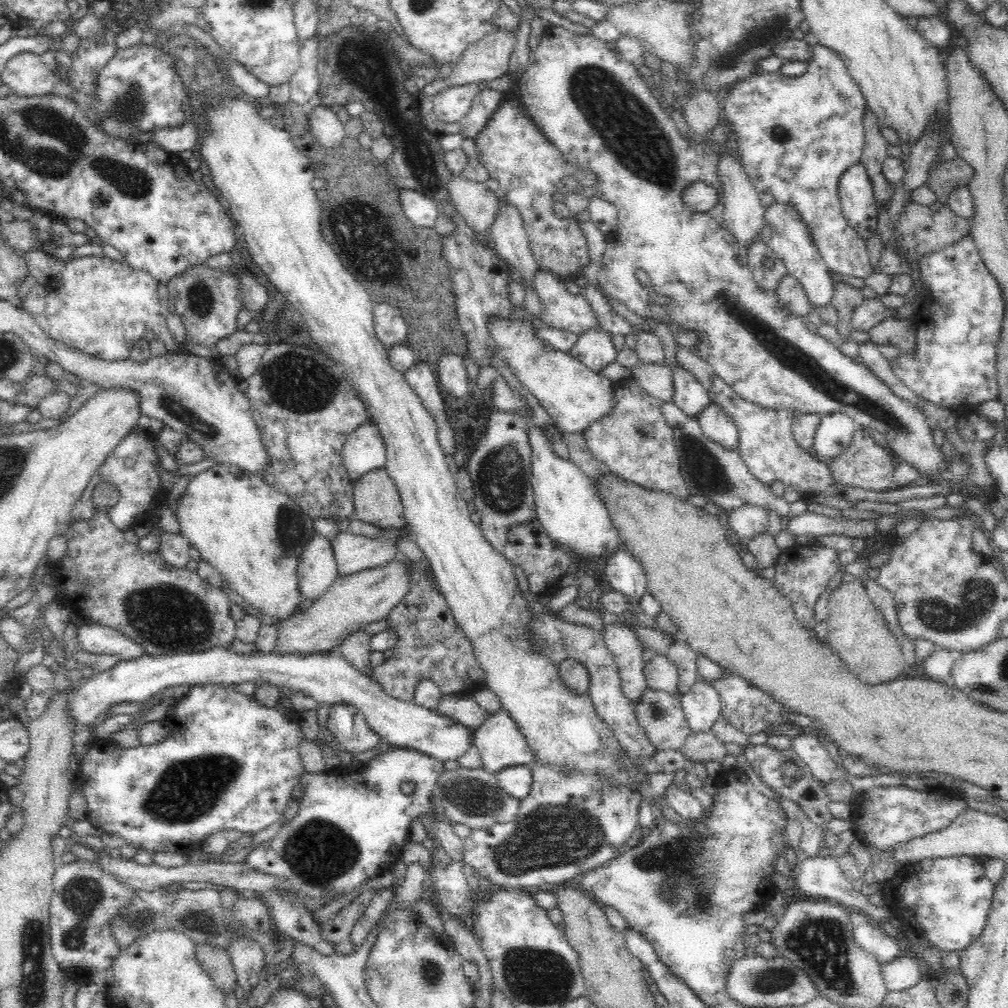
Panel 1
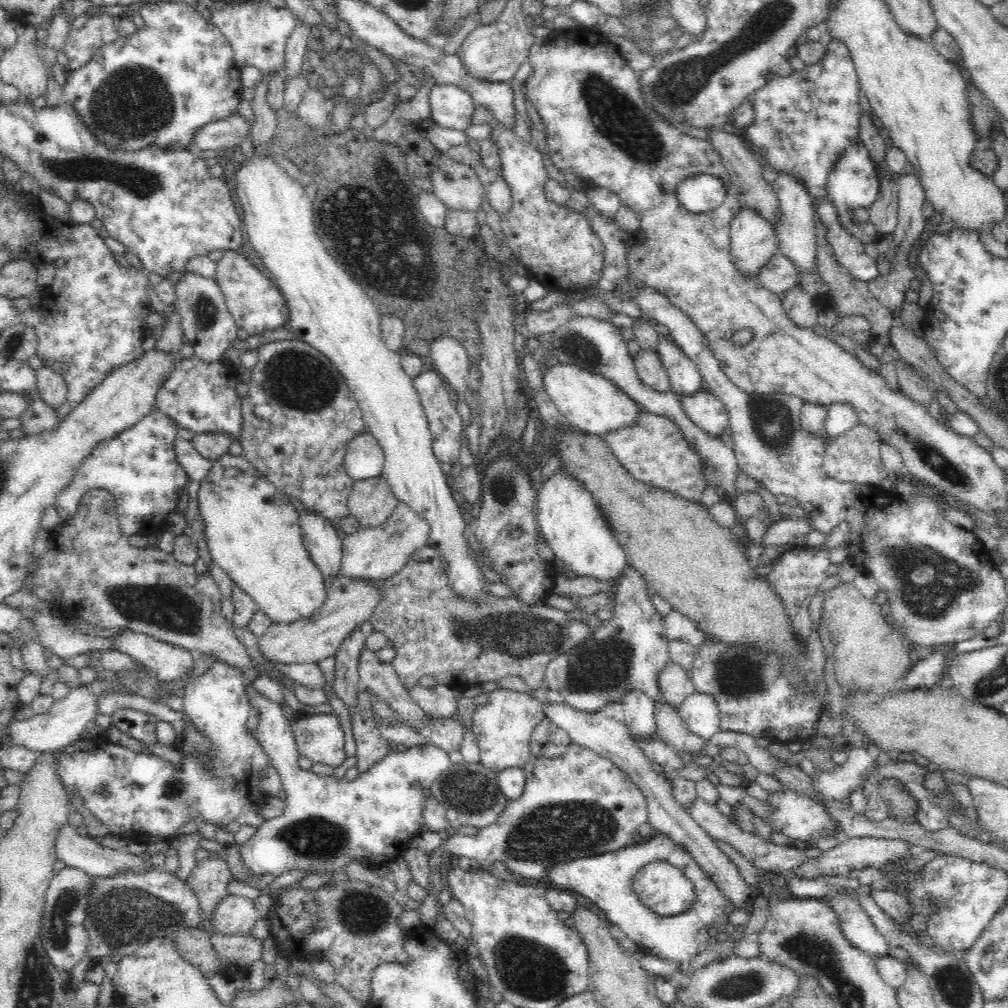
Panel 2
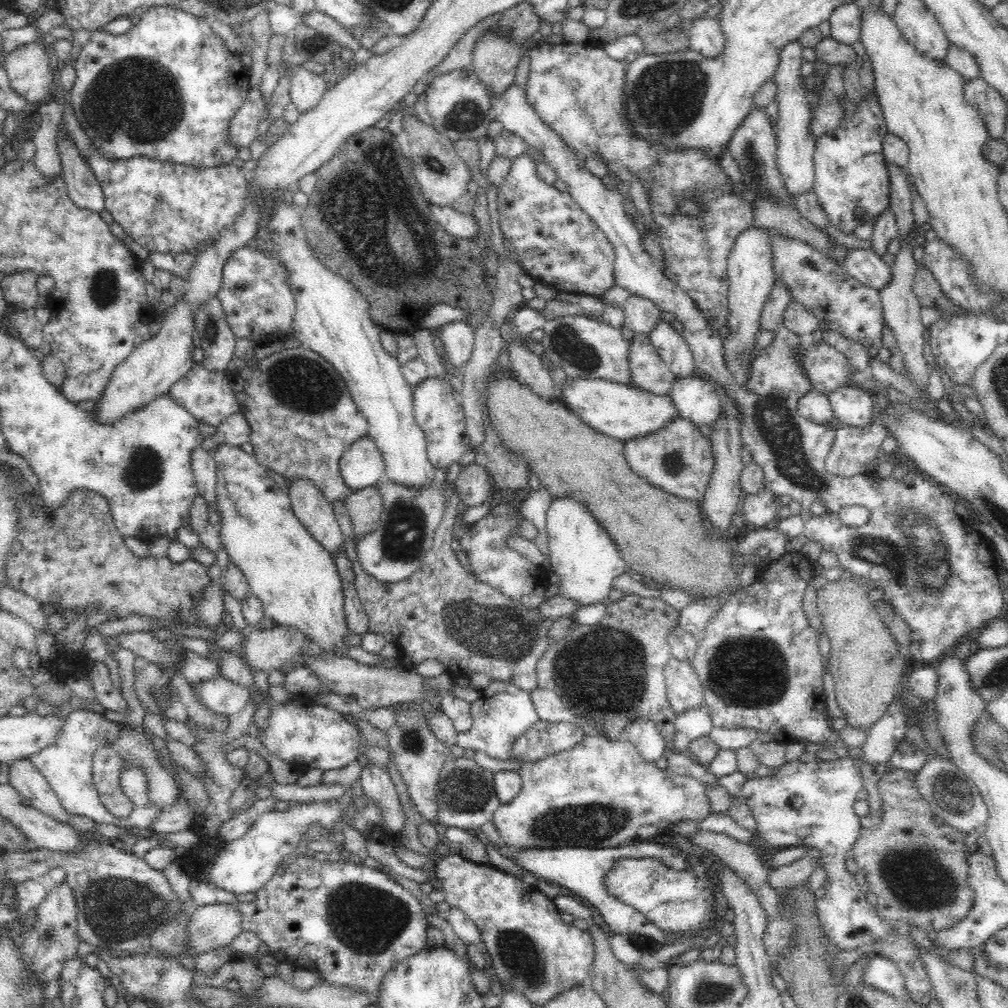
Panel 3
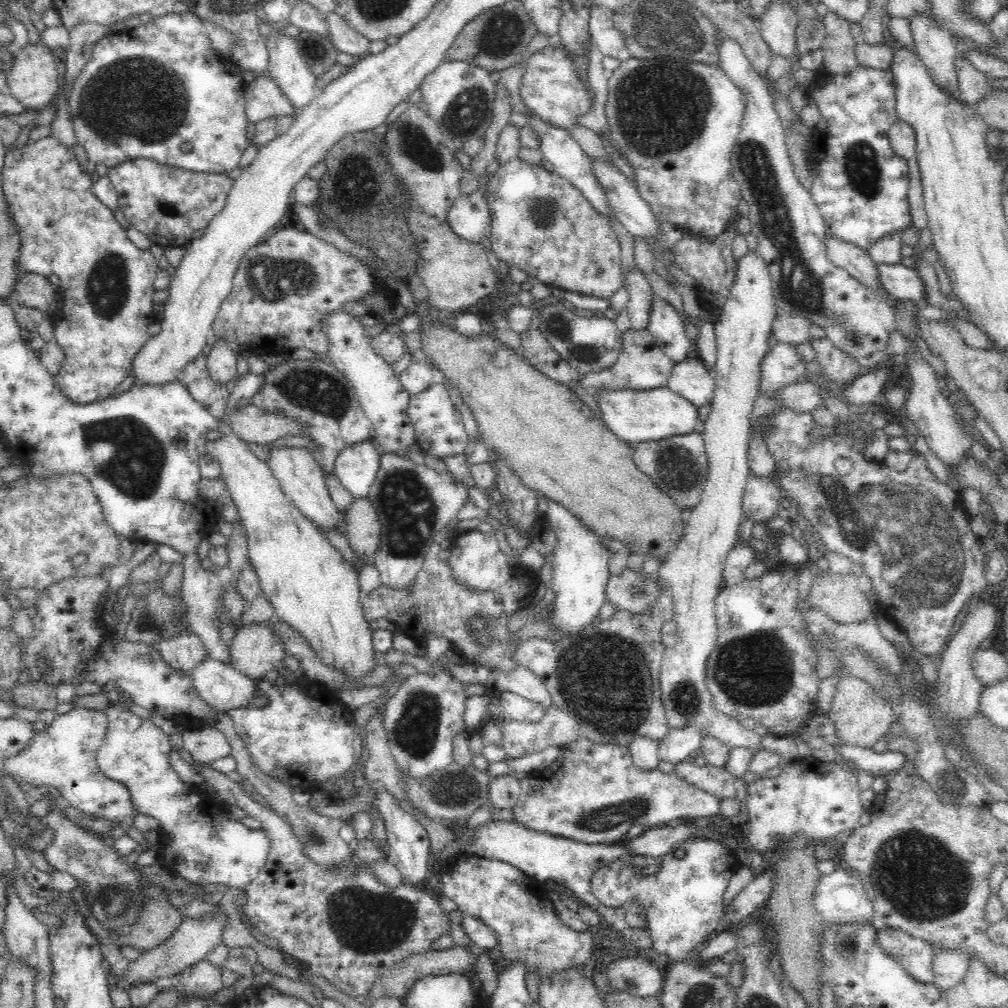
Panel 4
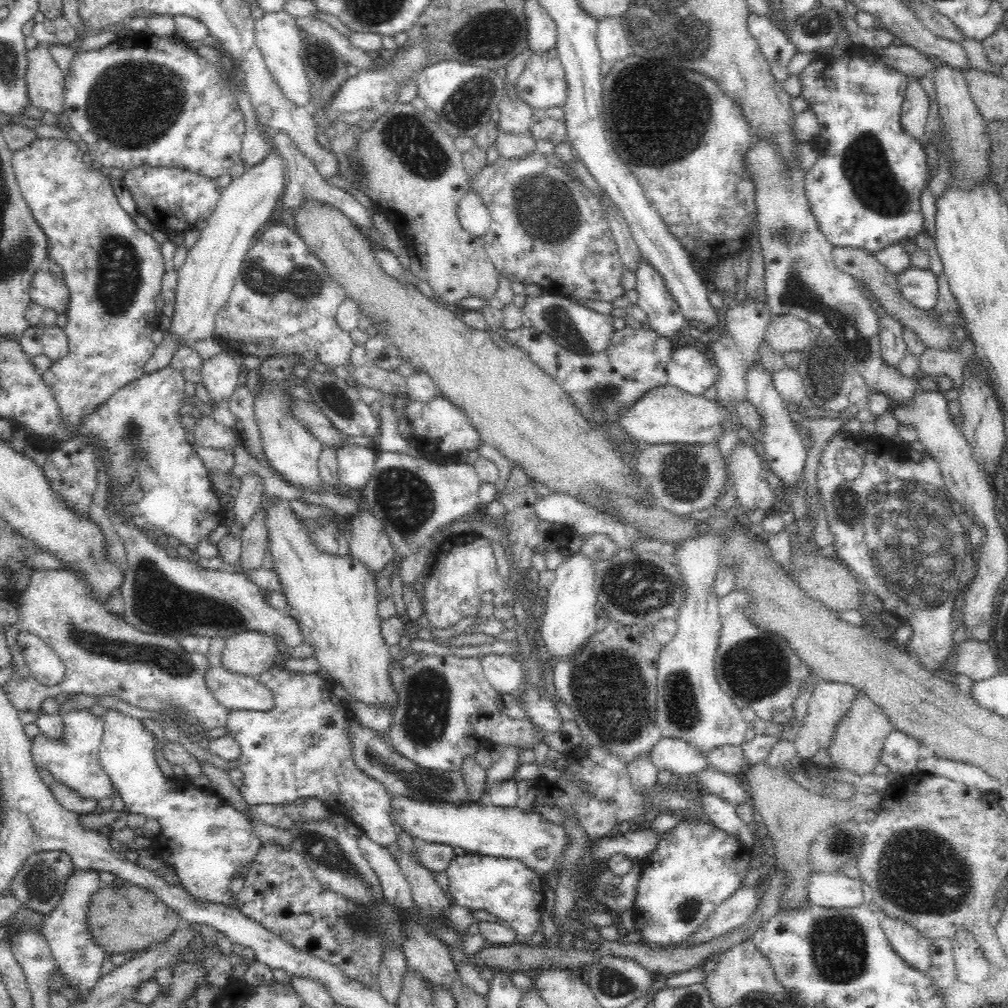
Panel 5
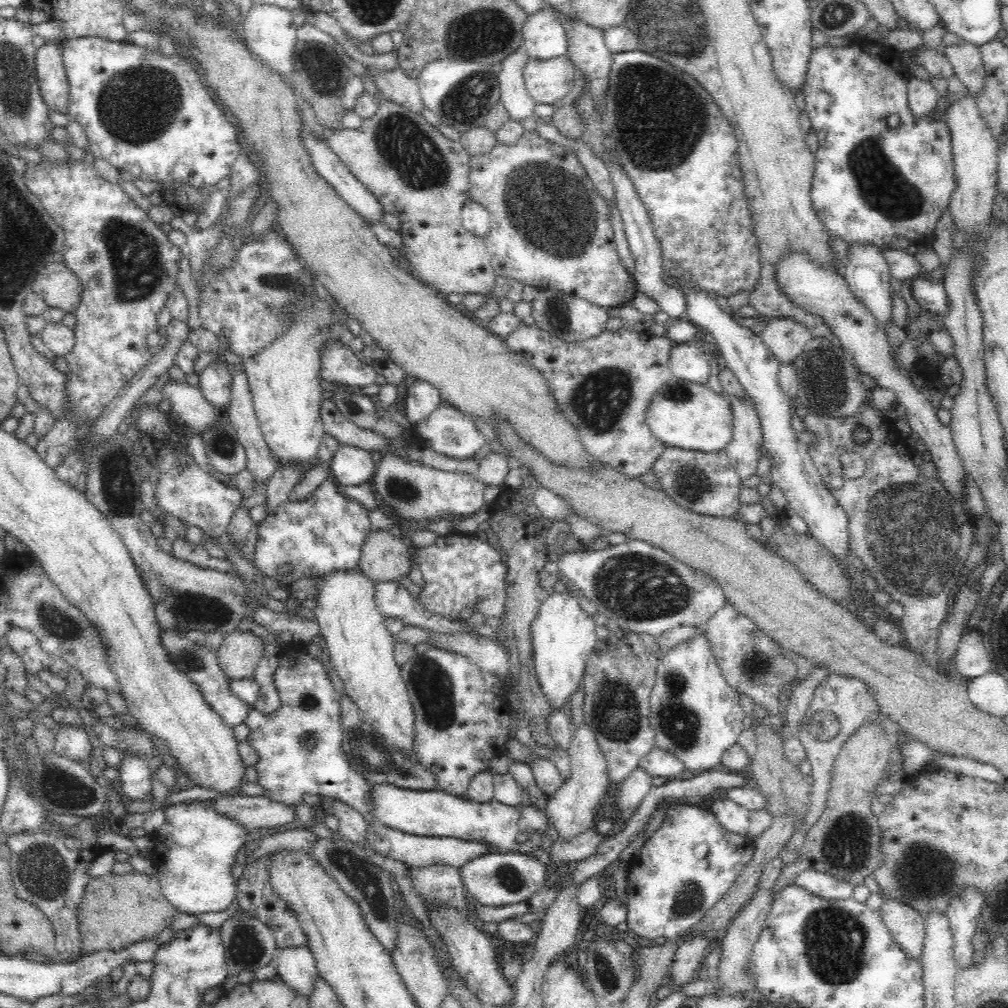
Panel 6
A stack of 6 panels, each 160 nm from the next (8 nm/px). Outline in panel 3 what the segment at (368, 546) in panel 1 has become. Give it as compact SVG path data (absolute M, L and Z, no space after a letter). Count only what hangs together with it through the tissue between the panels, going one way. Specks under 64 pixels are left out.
M388 481L377 484L384 501L384 512L377 528L364 537L355 537L355 555L361 568L376 580L394 582L406 580L416 571L426 552L433 546L435 531L445 512L445 497L442 488L404 488Z

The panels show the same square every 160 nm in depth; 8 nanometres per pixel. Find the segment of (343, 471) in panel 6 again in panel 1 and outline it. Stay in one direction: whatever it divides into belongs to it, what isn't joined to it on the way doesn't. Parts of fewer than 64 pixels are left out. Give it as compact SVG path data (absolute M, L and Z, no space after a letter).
M370 420L362 423L347 436L342 456L351 480L385 466L387 450L380 429Z

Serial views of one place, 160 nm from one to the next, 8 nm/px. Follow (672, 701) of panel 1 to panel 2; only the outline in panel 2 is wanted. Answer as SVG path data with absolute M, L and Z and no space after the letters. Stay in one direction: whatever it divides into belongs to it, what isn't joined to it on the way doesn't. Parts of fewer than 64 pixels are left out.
M654 700L654 730L656 736L677 751L696 754L702 750L705 739L694 734L679 715L679 709L667 702Z

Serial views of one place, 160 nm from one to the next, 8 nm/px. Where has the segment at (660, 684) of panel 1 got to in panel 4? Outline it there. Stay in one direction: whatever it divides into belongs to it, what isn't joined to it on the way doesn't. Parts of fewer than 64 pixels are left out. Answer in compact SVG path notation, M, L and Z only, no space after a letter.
M753 249L735 261L733 284L731 285L727 301L723 304L721 313L716 322L713 323L715 330L715 341L717 348L717 359L715 369L712 371L715 379L713 388L714 394L710 403L710 412L705 421L703 439L705 442L705 453L708 461L708 475L703 486L701 500L690 511L690 520L687 522L684 536L670 552L660 569L656 572L660 580L665 581L669 586L670 594L674 603L674 621L678 625L677 643L670 649L665 649L661 664L661 702L664 705L665 713L670 728L682 728L686 724L695 726L701 730L703 735L709 734L731 747L742 747L758 751L763 747L762 737L758 737L744 722L739 722L712 707L712 695L706 687L704 670L706 660L710 651L714 648L718 630L716 627L716 616L714 602L720 592L718 584L723 580L722 571L727 560L727 555L732 548L741 541L739 537L740 524L744 521L743 495L748 480L749 465L747 454L749 449L750 414L754 408L754 401L758 396L760 384L760 364L770 344L768 336L771 334L774 319L779 311L775 306L775 298L772 289L771 274L766 266L765 260L758 256Z

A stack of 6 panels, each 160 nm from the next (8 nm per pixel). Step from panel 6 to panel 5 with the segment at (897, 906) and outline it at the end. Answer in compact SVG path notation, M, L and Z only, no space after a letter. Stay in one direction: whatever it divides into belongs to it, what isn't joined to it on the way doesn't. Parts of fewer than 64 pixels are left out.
M881 916L880 924L890 946L905 964L924 974L930 971L930 939L900 919Z

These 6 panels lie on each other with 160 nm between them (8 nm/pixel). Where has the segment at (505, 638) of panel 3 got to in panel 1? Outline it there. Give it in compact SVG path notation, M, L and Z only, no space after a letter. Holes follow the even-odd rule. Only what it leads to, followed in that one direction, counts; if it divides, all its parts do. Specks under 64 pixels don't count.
M410 563L409 566L412 569L409 570L409 591L388 617L390 630L398 634L396 646L392 649L390 658L372 668L370 678L378 683L386 694L406 702L412 702L414 686L419 680L433 680L442 696L460 694L468 688L476 688L484 681L484 672L474 658L472 643L456 625L444 595L439 591L439 586L434 585L434 579L430 581L424 571L417 570ZM537 614L532 622L532 634L531 642L533 642L533 648L541 650L552 662L559 664L560 660L565 658L574 659L578 663L584 665L588 669L588 677L590 677L590 684L588 686L587 695L590 700L594 703L595 711L598 716L602 717L602 720L612 729L612 732L616 735L618 742L634 756L652 756L656 754L658 750L656 747L646 739L646 733L642 731L636 715L634 715L634 709L630 705L629 698L622 692L621 689L621 678L619 677L619 668L616 664L615 658L612 653L608 650L607 644L603 639L601 631L595 630L594 628L582 625L582 624L571 624L570 622L564 622L557 614L555 616L549 616L548 614Z

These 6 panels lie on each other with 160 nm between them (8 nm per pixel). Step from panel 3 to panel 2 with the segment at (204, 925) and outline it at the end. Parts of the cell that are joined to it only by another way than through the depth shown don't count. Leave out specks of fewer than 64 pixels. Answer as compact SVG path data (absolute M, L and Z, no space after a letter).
M228 895L216 905L211 928L222 934L249 934L259 919L252 899Z

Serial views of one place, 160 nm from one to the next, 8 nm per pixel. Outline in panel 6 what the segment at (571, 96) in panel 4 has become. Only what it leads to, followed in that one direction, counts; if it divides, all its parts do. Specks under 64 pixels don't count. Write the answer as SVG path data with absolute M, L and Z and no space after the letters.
M568 56L549 60L530 58L523 69L527 93L537 104L563 100L574 86L575 70Z

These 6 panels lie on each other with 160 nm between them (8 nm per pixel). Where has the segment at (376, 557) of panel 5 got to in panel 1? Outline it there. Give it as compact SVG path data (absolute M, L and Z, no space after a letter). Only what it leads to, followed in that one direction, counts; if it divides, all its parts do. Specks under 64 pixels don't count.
M384 466L355 481L353 502L357 519L375 525L380 531L407 526L400 492Z

